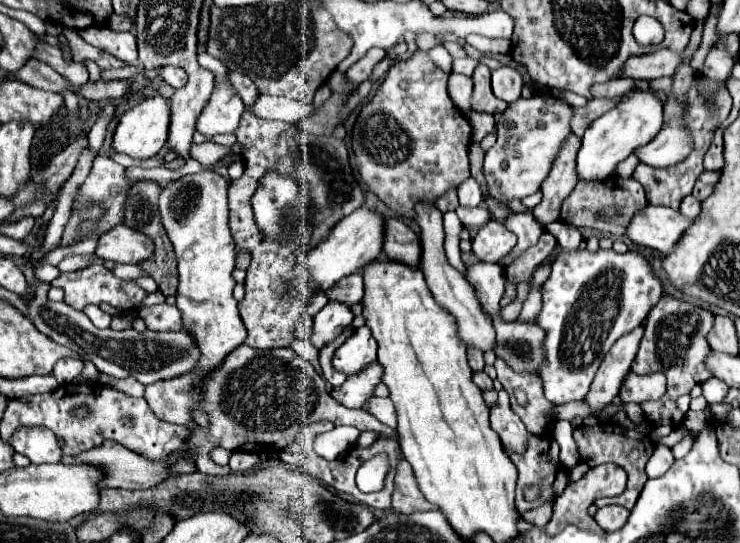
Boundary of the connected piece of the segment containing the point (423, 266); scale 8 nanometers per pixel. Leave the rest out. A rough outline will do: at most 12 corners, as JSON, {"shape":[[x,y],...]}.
{"shape":[[416,206],[420,270],[434,300],[456,318],[458,338],[496,344],[470,282],[444,254],[442,212]]}

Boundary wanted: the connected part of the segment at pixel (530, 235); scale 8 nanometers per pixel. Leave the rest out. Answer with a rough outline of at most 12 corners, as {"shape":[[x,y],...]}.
{"shape":[[532,212],[512,214],[506,220],[508,230],[518,236],[508,258],[498,264],[510,266],[516,256],[536,246],[544,228],[536,224]]}

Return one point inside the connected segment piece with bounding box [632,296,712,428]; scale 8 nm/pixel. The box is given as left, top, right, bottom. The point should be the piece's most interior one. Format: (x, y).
(674, 343)

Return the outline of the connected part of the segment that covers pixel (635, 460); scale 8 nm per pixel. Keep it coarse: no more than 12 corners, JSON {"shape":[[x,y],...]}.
{"shape":[[612,420],[576,428],[580,460],[614,462],[628,474],[620,496],[594,504],[632,510],[654,450],[646,436]]}

